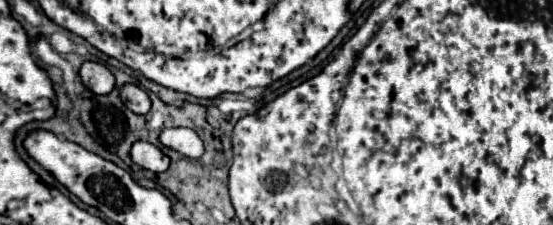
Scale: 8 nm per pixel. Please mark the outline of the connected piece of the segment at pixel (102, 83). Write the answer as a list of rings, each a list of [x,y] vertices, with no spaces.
[[[84,61],[80,67],[80,77],[86,89],[98,95],[106,95],[114,89],[114,75],[100,63]]]

